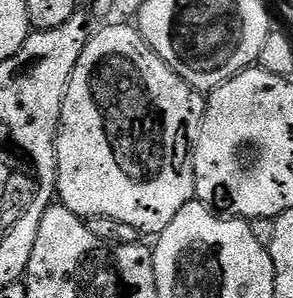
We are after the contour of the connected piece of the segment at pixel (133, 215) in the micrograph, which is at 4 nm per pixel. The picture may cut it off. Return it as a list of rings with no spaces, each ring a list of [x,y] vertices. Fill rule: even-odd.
[[[120,23],[124,25],[108,25],[105,29],[100,29],[91,34],[86,43],[86,47],[82,51],[82,55],[78,55],[78,63],[74,67],[74,71],[70,75],[68,80],[68,86],[66,87],[66,95],[64,96],[64,102],[60,108],[60,128],[56,131],[56,192],[59,200],[65,205],[70,211],[74,211],[79,217],[85,219],[90,217],[109,217],[110,219],[118,219],[118,223],[130,223],[130,227],[140,230],[141,234],[148,235],[159,235],[162,230],[166,227],[170,227],[170,219],[174,219],[174,215],[178,215],[178,211],[182,211],[182,207],[193,204],[196,196],[196,180],[194,179],[194,171],[192,170],[192,159],[190,156],[190,134],[200,128],[200,120],[204,118],[204,107],[206,104],[205,98],[201,96],[197,90],[193,89],[191,85],[180,78],[173,71],[172,68],[164,62],[161,57],[152,50],[147,43],[144,41],[144,36],[141,35],[139,28],[130,26],[128,23]]]

